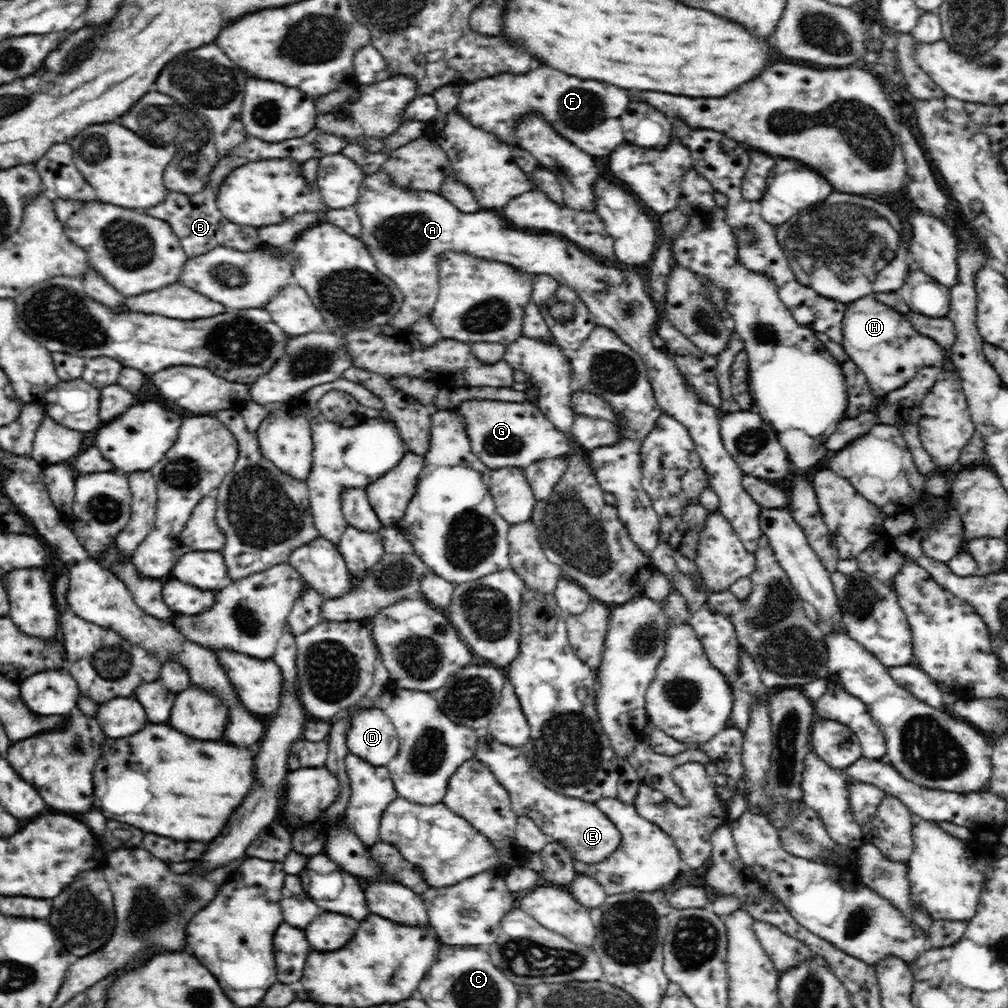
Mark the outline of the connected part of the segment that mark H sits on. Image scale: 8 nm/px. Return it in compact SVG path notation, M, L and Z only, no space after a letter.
M864 296L850 304L841 328L841 345L845 354L862 370L876 396L883 396L905 385L922 368L942 369L950 357L950 350L942 348L938 341L918 333L904 313L897 312L874 296Z

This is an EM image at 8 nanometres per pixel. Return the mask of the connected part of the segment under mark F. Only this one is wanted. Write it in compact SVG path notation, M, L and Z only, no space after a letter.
M544 66L544 68L538 68L538 70L530 70L526 74L501 72L494 76L471 81L460 87L461 96L456 106L460 115L464 116L473 126L494 133L500 141L510 143L512 146L516 146L513 133L517 122L523 114L530 113L531 110L535 110L542 116L546 116L548 120L552 120L553 127L562 136L569 138L572 144L578 145L578 148L592 154L595 158L614 152L614 149L625 141L624 129L620 126L620 116L626 110L626 104L630 102L630 98L628 98L626 90L616 88L612 84L604 84L604 82L598 82L598 80L580 80L576 76L568 76L560 70Z

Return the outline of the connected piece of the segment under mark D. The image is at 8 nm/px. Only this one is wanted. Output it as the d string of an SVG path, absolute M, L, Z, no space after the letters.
M382 708L358 709L350 720L352 730L346 744L352 754L377 767L388 764L398 754L400 741L395 726Z

